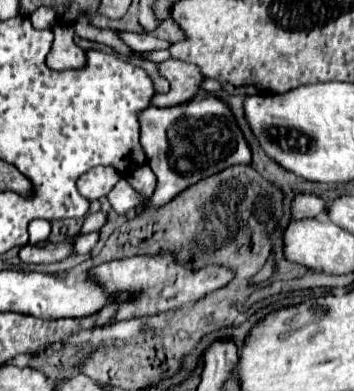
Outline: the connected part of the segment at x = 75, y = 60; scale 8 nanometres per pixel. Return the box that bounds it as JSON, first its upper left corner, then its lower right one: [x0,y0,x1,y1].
[46,25,85,71]

